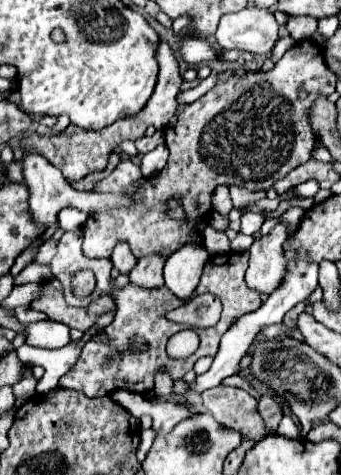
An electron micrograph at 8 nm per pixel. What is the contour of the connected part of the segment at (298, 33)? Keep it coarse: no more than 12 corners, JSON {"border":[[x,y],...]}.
{"border":[[290,17],[286,29],[292,39],[314,35],[314,17]]}

